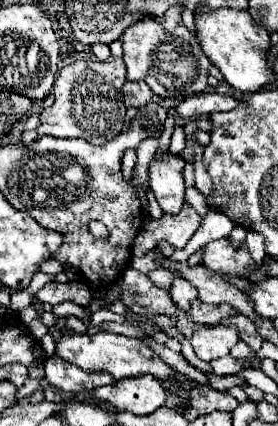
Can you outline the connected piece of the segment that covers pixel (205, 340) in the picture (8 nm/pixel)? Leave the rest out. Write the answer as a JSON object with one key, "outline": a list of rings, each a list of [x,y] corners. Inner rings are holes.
{"outline":[[[202,326],[198,328],[192,338],[192,348],[196,356],[204,362],[212,362],[216,358],[228,356],[230,348],[238,342],[238,332],[230,326]]]}

